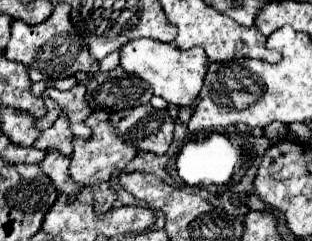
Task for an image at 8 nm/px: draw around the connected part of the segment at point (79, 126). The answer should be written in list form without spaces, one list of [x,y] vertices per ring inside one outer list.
[[[78,84],[78,86],[74,86],[68,92],[60,92],[56,88],[48,88],[44,94],[50,96],[56,104],[62,106],[64,114],[70,118],[70,128],[72,128],[72,132],[76,136],[82,136],[82,138],[90,138],[92,136],[92,130],[84,124],[84,120],[92,114],[90,106],[84,100],[84,94],[86,94],[86,86],[84,84]]]

